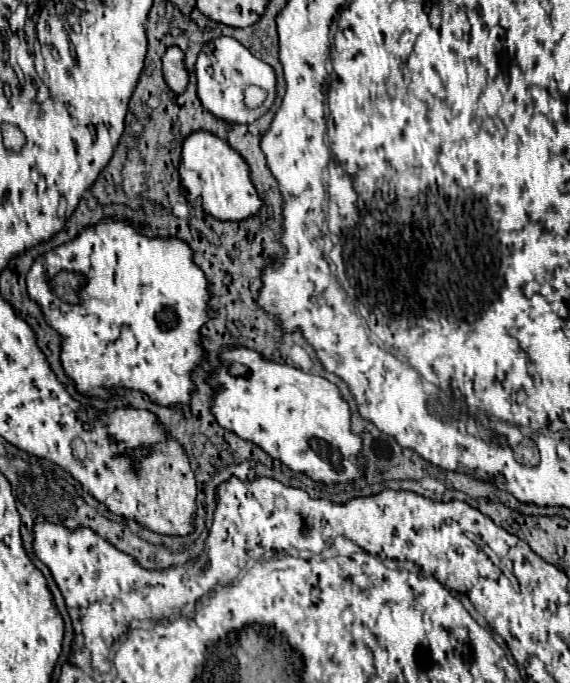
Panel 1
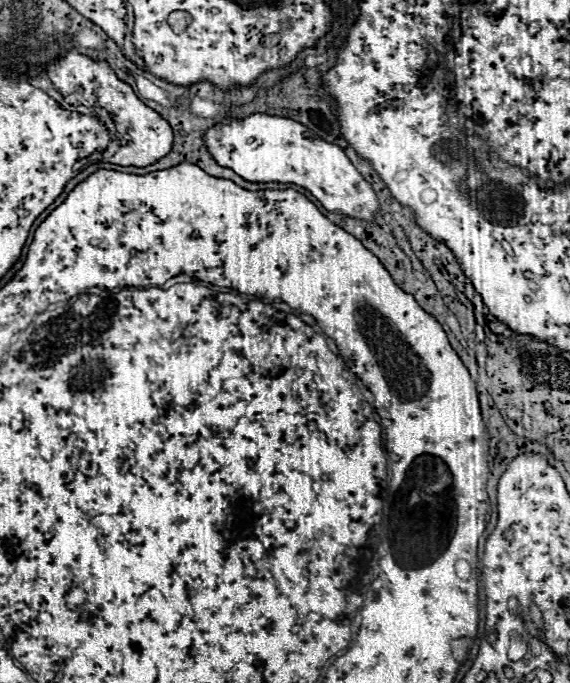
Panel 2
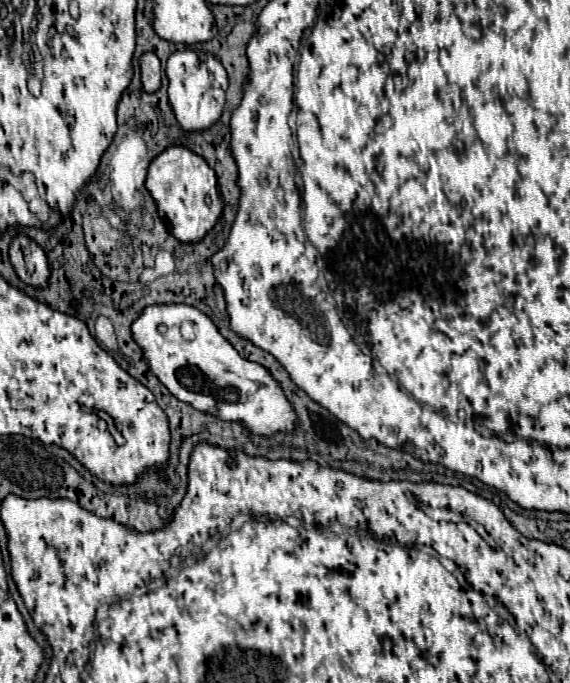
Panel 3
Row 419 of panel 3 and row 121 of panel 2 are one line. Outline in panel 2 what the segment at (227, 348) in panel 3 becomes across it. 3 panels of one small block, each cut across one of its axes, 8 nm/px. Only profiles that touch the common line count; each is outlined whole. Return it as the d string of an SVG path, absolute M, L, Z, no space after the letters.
M250 114L246 118L224 118L204 132L204 144L218 164L234 170L248 182L292 182L308 192L330 212L342 212L360 220L374 220L378 198L372 186L352 166L340 146L328 144L296 120Z

